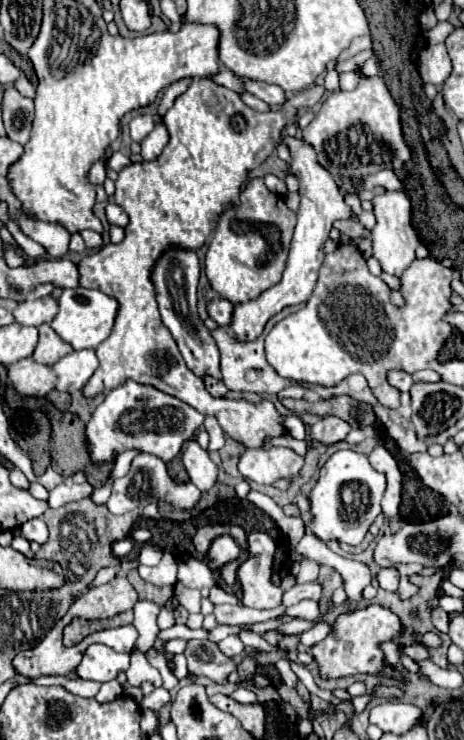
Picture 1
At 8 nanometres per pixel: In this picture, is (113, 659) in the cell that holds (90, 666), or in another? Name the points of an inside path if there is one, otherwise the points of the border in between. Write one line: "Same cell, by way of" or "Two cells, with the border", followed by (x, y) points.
Same cell, by way of (101, 660)

